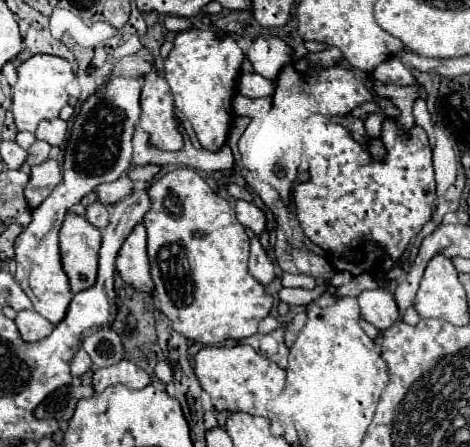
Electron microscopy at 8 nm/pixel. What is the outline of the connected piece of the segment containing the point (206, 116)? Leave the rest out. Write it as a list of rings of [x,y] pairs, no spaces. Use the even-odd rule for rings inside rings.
[[[188,29],[178,33],[174,49],[164,63],[164,77],[174,95],[176,109],[192,123],[194,133],[206,151],[220,151],[226,143],[230,121],[234,117],[230,101],[236,93],[242,59],[244,51],[230,35],[226,39],[216,39],[214,31]]]

